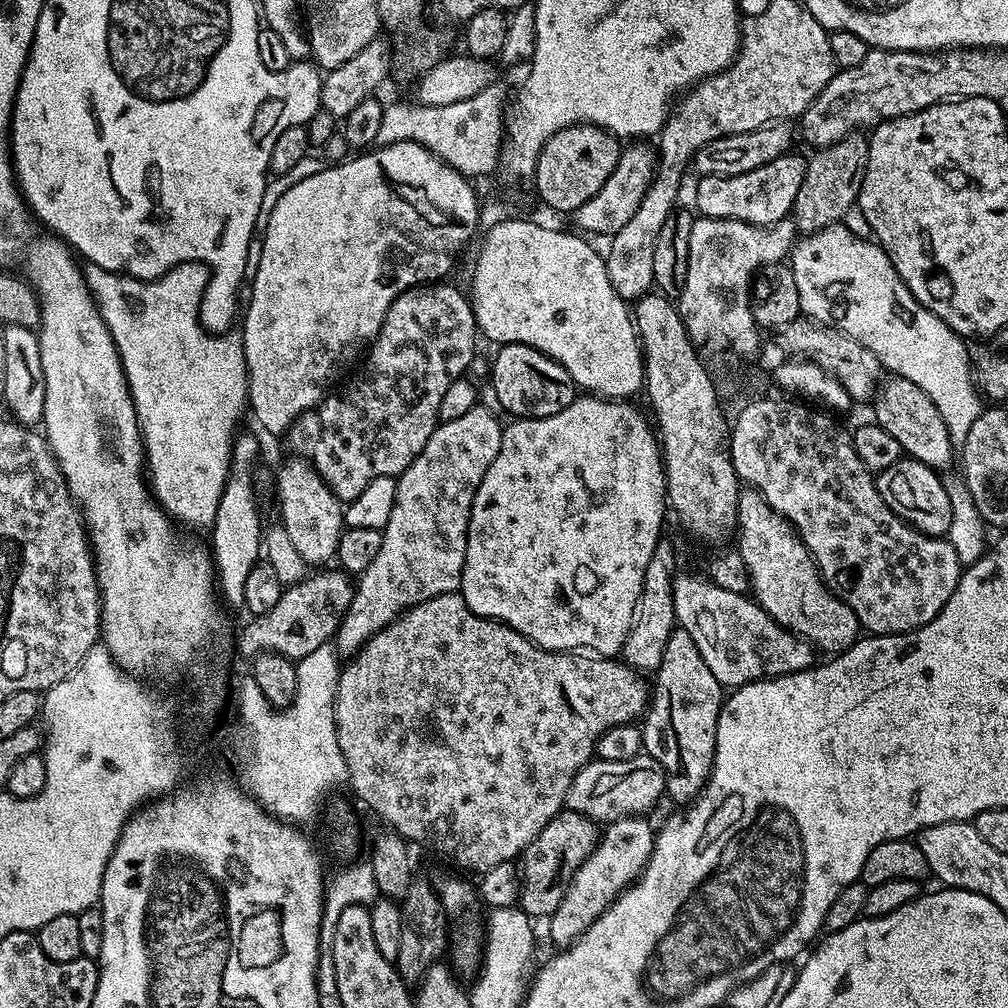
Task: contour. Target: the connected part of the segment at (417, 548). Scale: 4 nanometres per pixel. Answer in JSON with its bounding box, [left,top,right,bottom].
[334,406,502,657]

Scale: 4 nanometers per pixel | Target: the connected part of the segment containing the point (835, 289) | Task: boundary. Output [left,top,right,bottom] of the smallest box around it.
[790,224,982,449]

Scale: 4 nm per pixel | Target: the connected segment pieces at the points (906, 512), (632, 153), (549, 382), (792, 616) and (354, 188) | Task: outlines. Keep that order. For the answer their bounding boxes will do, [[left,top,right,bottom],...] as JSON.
[[875,458,950,537],[574,142,658,238],[490,344,578,420],[736,490,862,654],[242,142,482,437]]

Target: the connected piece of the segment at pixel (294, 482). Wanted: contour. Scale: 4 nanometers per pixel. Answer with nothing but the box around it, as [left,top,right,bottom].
[276,458,342,566]

